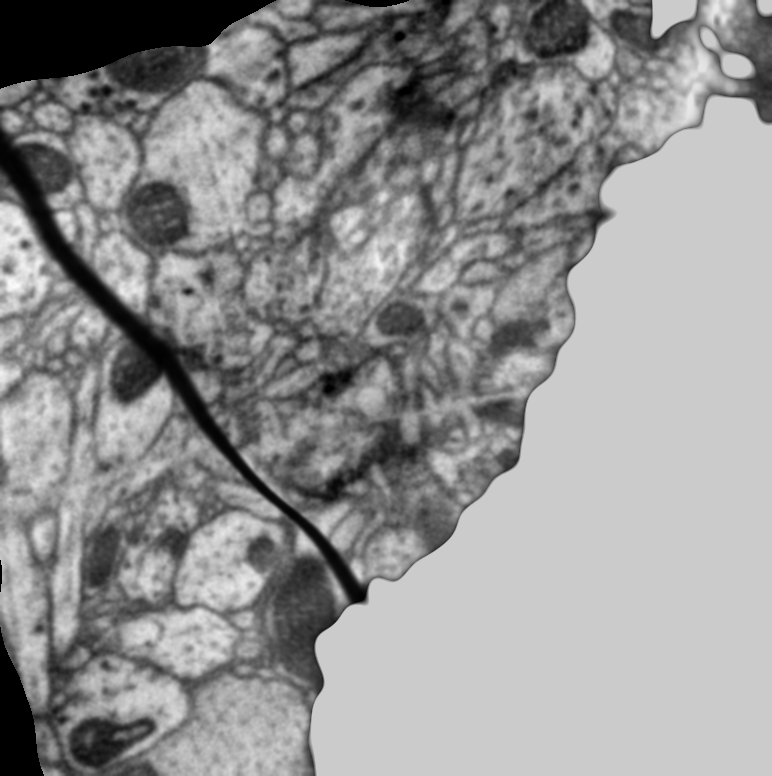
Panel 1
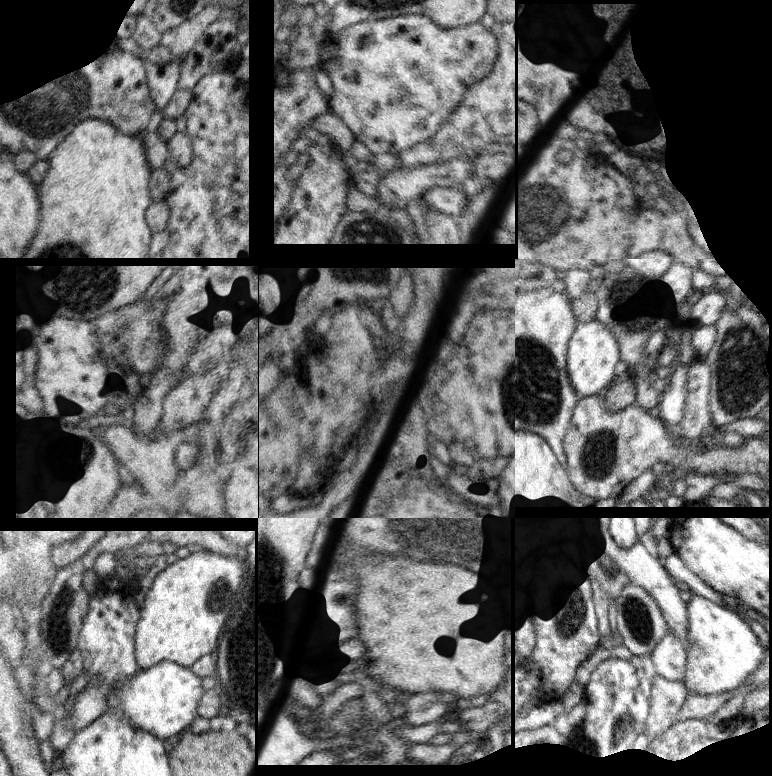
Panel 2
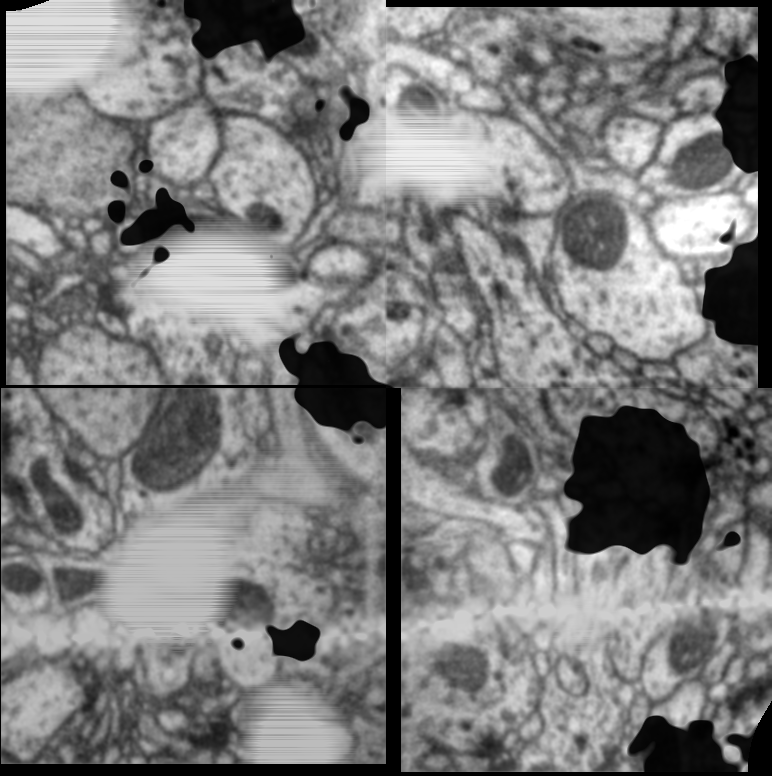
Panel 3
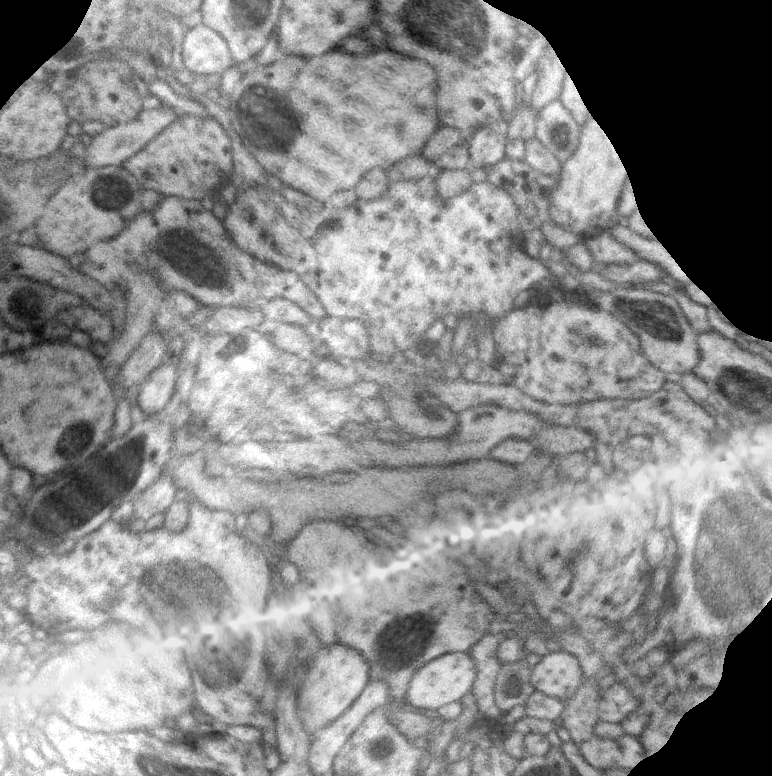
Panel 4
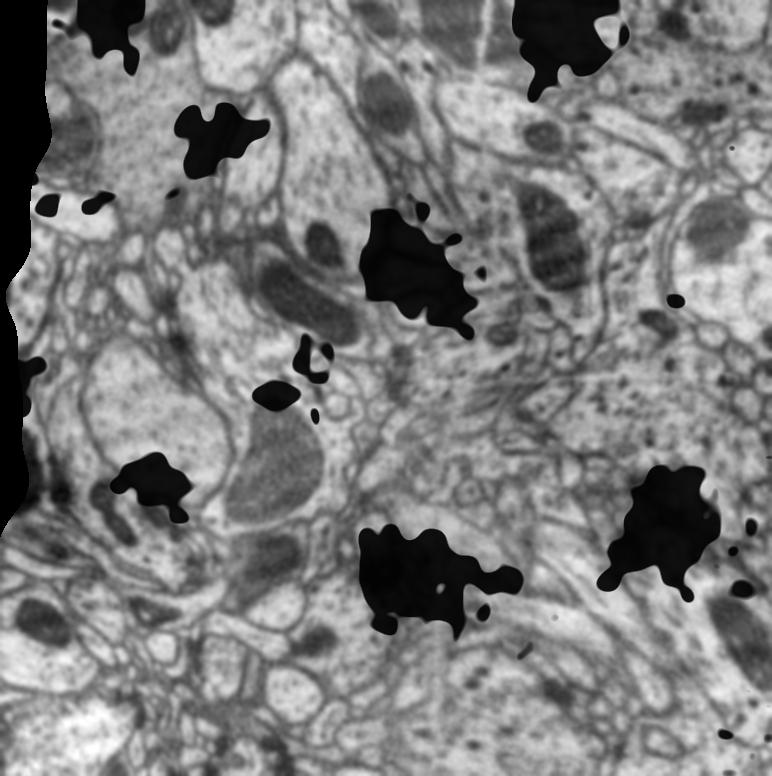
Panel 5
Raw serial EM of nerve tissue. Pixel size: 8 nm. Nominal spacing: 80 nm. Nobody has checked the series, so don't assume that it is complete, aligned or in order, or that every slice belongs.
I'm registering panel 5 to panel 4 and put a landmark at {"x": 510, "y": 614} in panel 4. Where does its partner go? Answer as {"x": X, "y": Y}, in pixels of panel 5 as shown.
{"x": 389, "y": 703}

